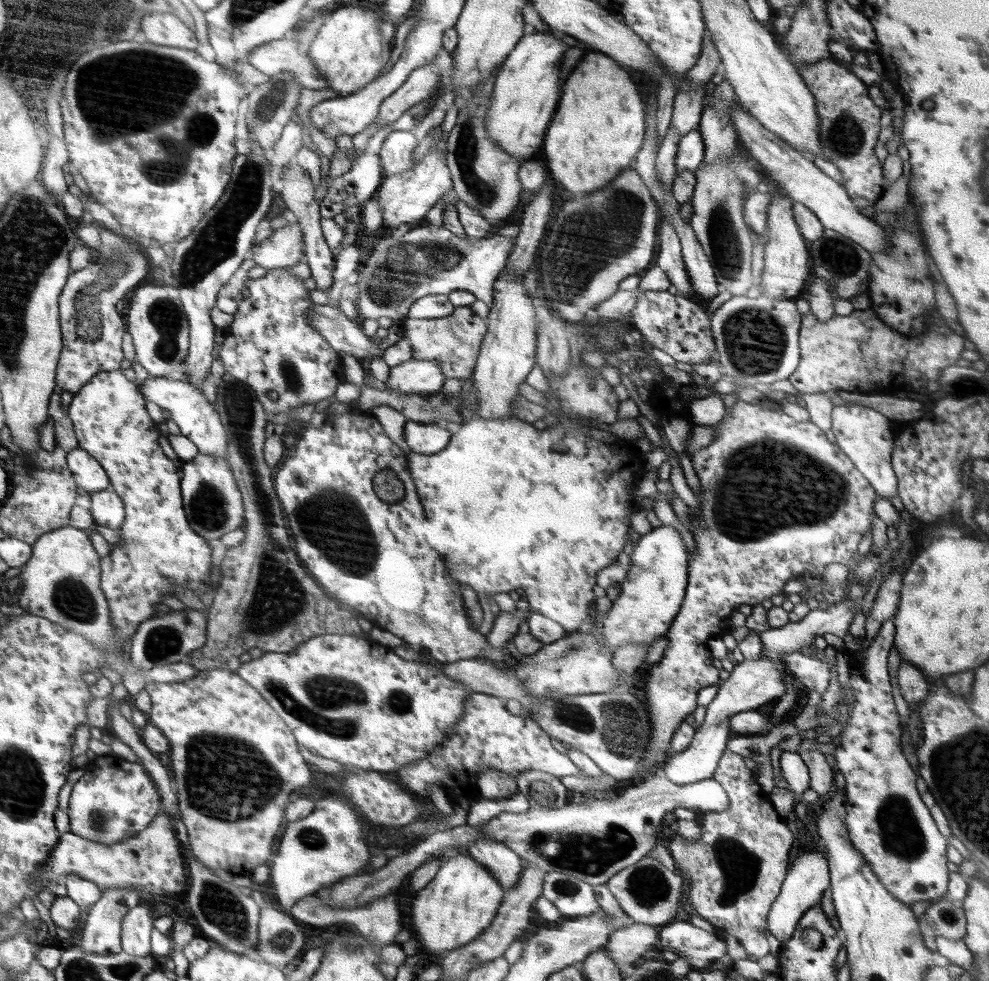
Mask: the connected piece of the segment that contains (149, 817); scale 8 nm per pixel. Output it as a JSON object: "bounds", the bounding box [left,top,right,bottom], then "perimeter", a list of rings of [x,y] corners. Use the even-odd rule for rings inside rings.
{"bounds":[69,754,164,845],"perimeter":[[[115,754],[109,755],[98,755],[94,756],[93,761],[86,765],[85,775],[75,784],[73,795],[71,796],[71,807],[69,810],[71,816],[71,831],[74,834],[79,834],[87,839],[92,839],[96,842],[108,843],[109,845],[118,844],[119,842],[124,842],[125,840],[135,837],[138,833],[142,833],[143,830],[146,830],[152,822],[155,821],[155,818],[163,812],[164,806],[162,803],[162,796],[160,795],[160,790],[158,785],[154,782],[152,774],[146,770],[144,765],[141,762],[132,762],[131,760],[118,757]]]}

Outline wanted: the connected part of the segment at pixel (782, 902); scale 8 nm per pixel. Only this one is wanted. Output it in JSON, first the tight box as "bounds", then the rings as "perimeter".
{"bounds":[767,851,830,942],"perimeter":[[[823,851],[800,853],[793,860],[791,872],[787,881],[783,884],[783,890],[779,894],[778,900],[772,906],[772,911],[767,917],[767,927],[772,935],[780,942],[791,939],[792,934],[798,930],[800,920],[809,909],[818,906],[826,889],[830,885],[830,871],[828,870],[829,860]]]}

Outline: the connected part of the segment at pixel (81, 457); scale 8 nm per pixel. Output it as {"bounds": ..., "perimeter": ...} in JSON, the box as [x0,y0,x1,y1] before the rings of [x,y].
{"bounds":[69,448,113,494],"perimeter":[[[80,448],[74,450],[69,456],[69,466],[75,474],[79,486],[91,494],[97,493],[113,486],[111,475],[107,473],[99,459]]]}

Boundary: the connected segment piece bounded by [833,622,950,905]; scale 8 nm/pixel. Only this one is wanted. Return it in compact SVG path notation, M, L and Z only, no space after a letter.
M888 622L881 627L878 634L870 640L870 645L865 650L864 659L857 656L863 652L860 642L857 643L855 650L846 650L852 657L849 660L850 678L848 685L854 690L854 702L850 710L850 719L847 720L848 726L841 730L841 735L836 740L837 747L833 756L838 770L845 778L845 804L847 815L845 825L850 830L850 839L854 843L855 849L866 858L871 864L872 871L880 879L880 883L896 896L896 899L904 905L914 905L920 901L932 901L940 899L946 894L948 885L948 860L946 860L946 840L936 828L935 818L930 816L931 811L923 800L921 794L916 790L916 774L910 768L908 760L902 754L900 748L900 722L898 714L894 708L892 700L892 690L890 690L890 680L888 680L888 652L895 642L895 627L892 622Z

